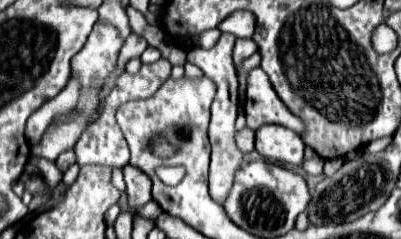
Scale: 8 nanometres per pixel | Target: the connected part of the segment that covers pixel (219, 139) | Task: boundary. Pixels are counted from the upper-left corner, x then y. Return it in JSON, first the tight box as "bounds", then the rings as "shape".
{"bounds":[187,34,245,204],"shape":[[[221,34],[217,44],[209,50],[193,48],[187,52],[187,60],[203,70],[217,84],[217,94],[211,104],[211,124],[209,124],[209,140],[211,140],[211,168],[209,168],[209,194],[217,204],[225,204],[231,184],[235,182],[235,172],[245,164],[243,152],[235,144],[235,118],[237,118],[237,70],[231,60],[231,52],[235,46],[235,36]]]}

